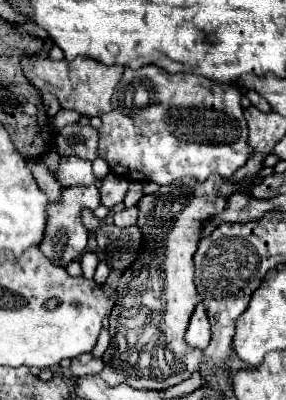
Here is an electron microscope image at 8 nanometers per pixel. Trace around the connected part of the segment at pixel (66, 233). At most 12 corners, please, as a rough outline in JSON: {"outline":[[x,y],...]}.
{"outline":[[63,188],[47,208],[39,250],[59,266],[87,246],[81,210],[99,206],[99,190]]}

